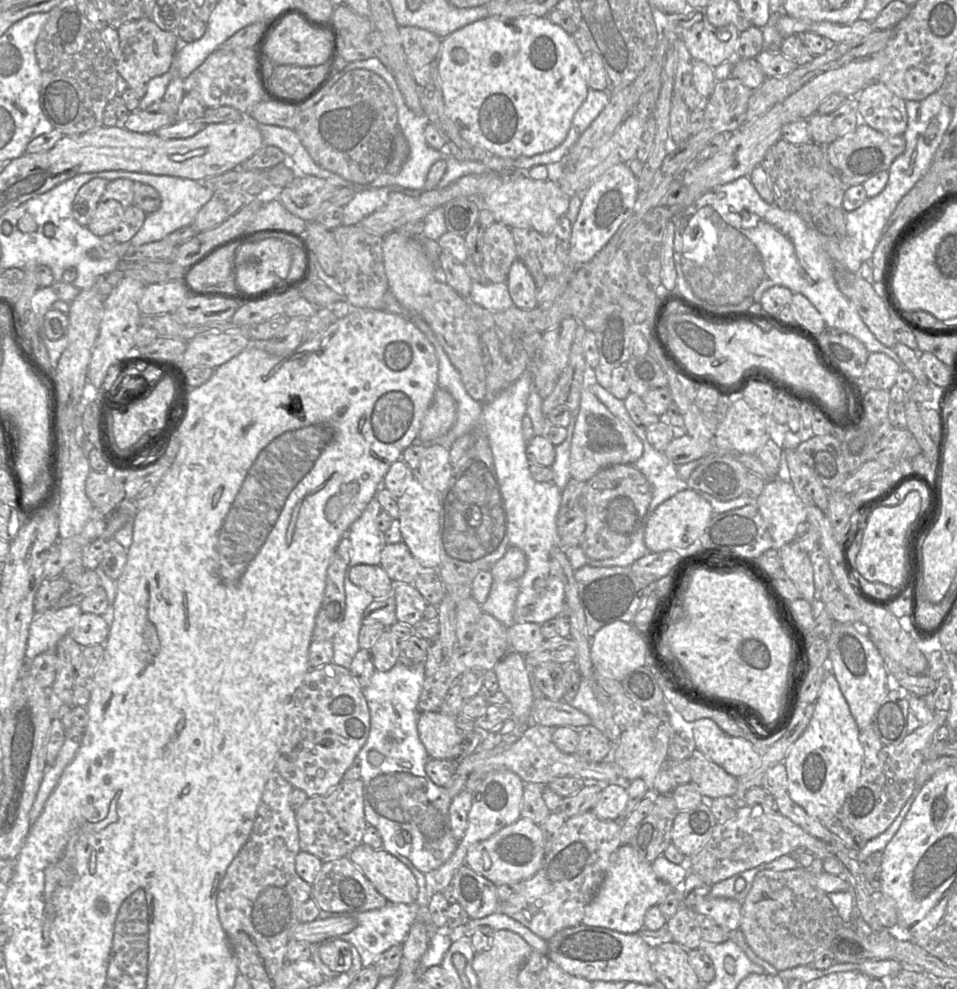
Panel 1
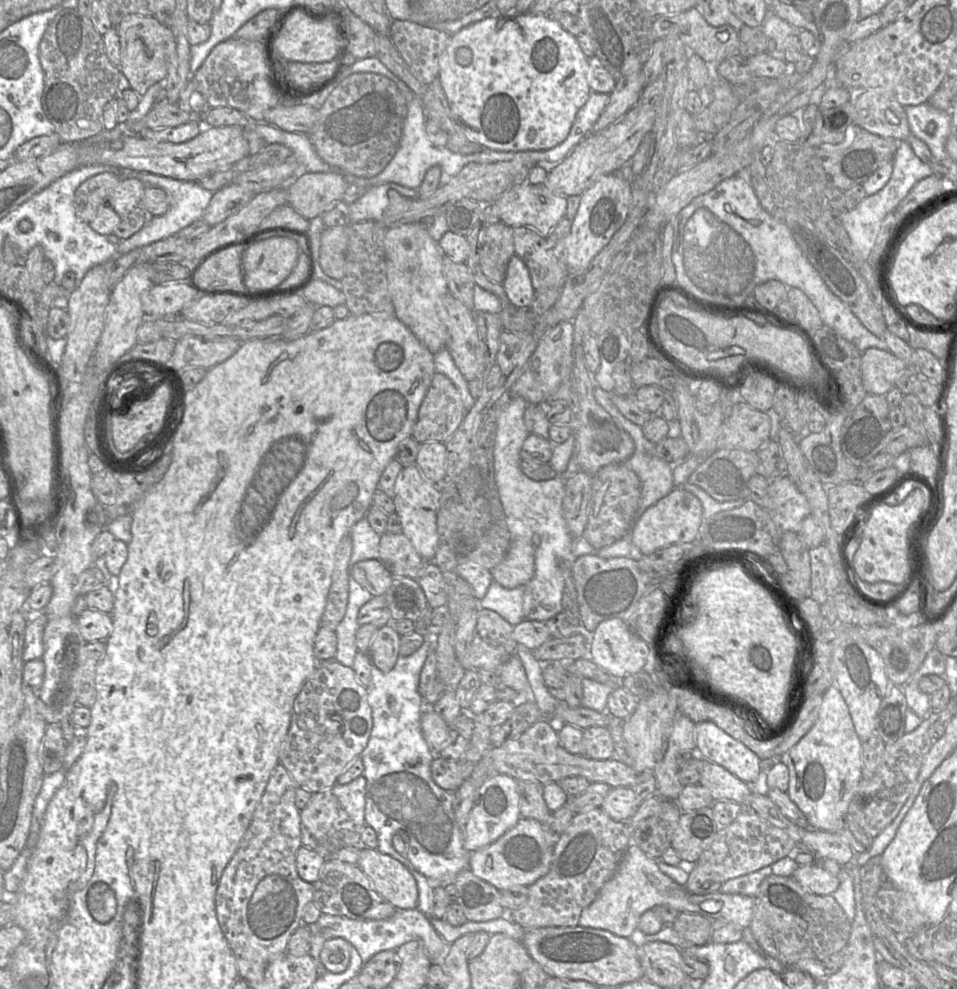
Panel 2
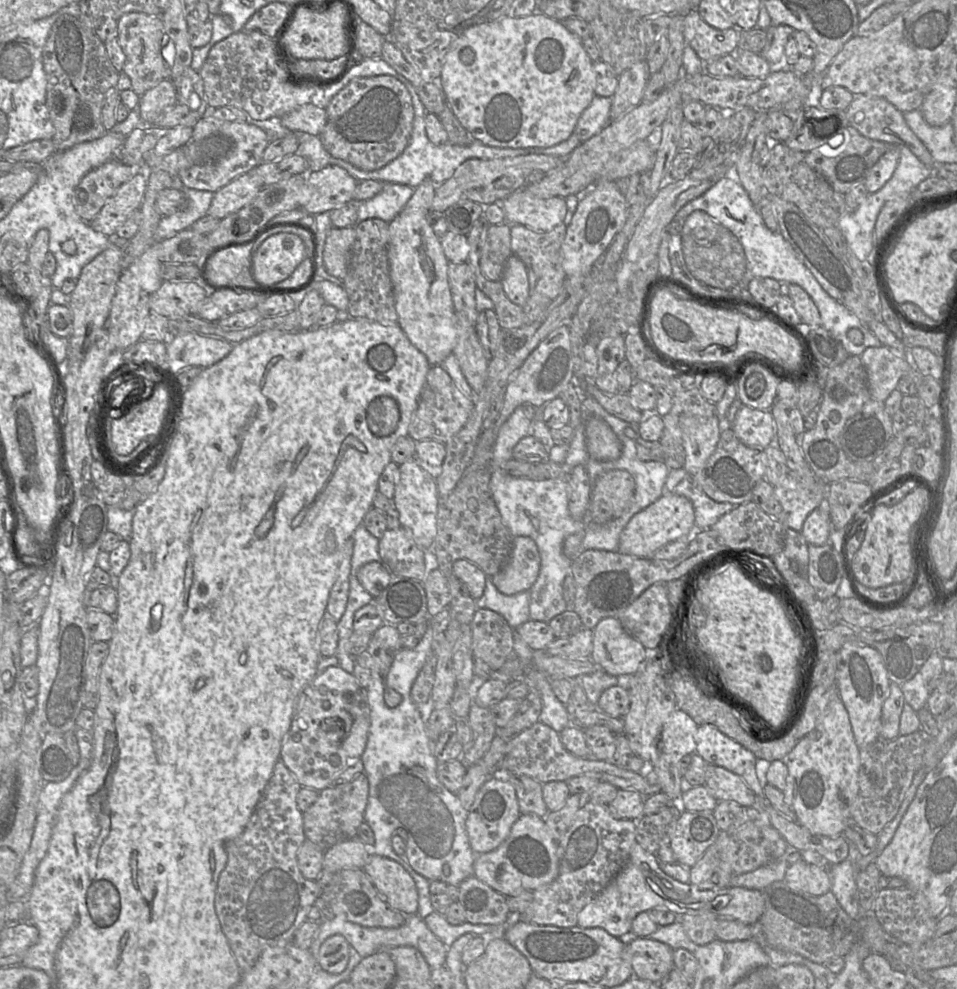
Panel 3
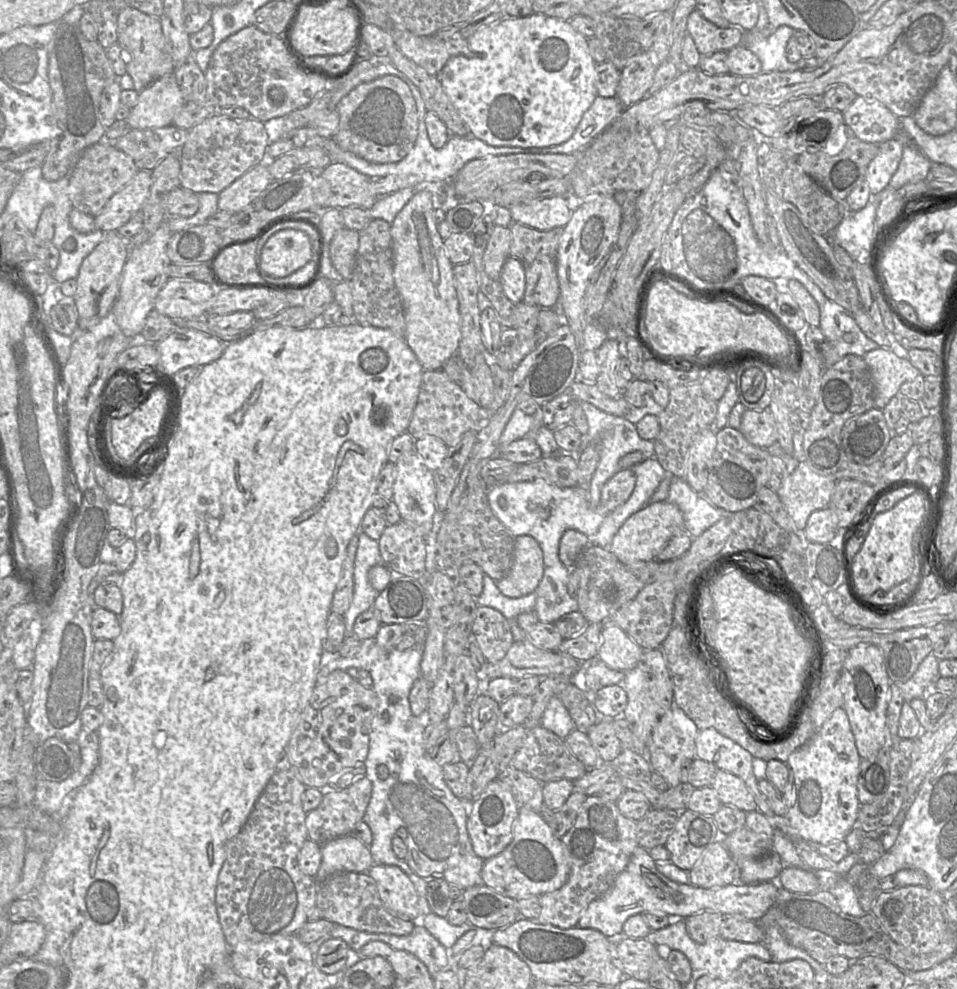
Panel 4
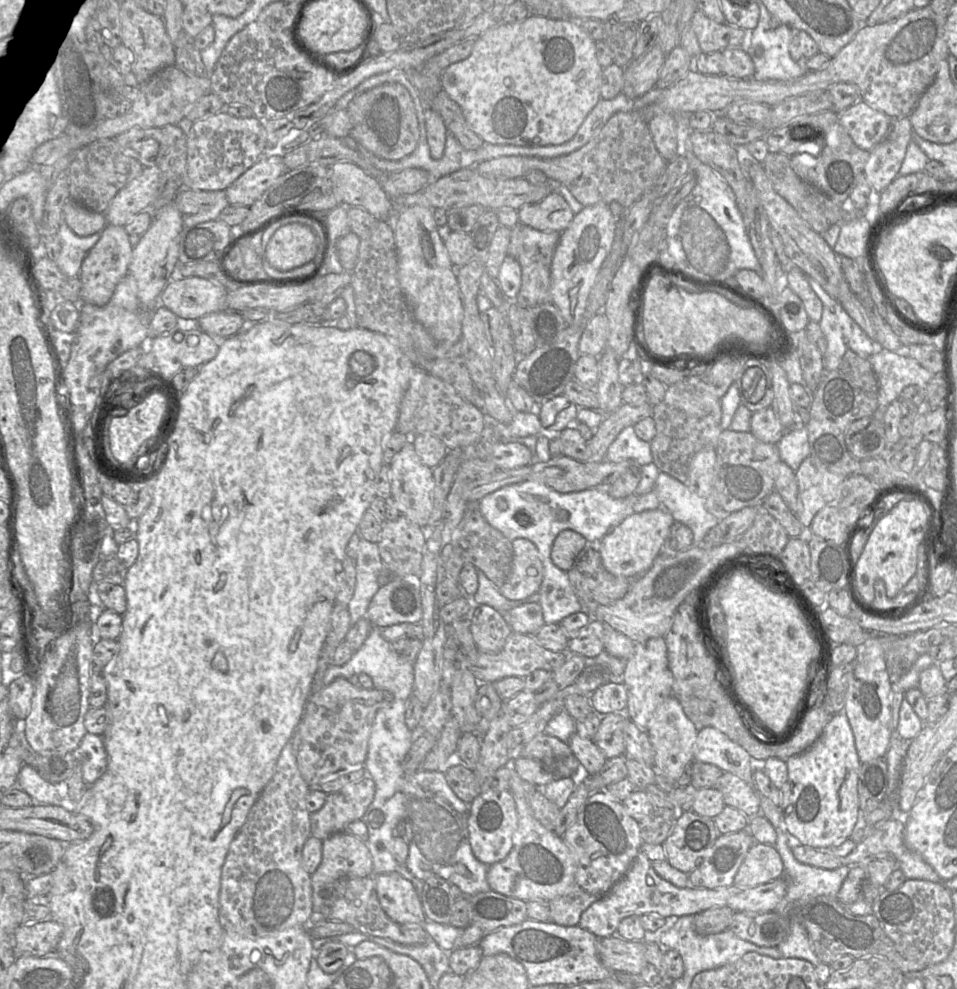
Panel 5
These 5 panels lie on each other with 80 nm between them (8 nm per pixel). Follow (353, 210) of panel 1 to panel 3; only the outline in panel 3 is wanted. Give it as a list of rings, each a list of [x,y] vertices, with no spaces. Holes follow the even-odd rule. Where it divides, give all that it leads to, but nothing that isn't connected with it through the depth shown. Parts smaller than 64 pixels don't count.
[[[386,183],[373,198],[357,203],[358,220],[378,218],[391,222],[404,208],[414,188],[398,183]]]

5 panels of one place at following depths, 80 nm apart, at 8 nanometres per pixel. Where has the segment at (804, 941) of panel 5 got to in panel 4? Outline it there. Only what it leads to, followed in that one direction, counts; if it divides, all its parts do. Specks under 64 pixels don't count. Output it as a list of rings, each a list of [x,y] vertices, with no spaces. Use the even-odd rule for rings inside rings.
[[[771,906],[764,916],[756,922],[762,929],[763,939],[761,944],[770,952],[771,962],[783,963],[794,959],[801,959],[808,962],[814,972],[824,968],[824,965],[817,962],[805,951],[788,943],[781,934],[781,929],[776,921],[776,911],[774,907]]]

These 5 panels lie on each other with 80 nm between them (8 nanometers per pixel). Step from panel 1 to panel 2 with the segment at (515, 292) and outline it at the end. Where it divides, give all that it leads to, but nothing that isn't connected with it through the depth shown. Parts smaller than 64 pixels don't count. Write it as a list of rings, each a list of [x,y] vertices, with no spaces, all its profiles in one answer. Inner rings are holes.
[[[511,257],[502,283],[510,303],[518,308],[530,308],[535,290],[529,270],[521,258]]]

